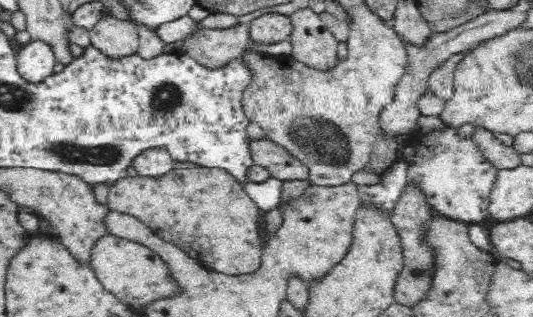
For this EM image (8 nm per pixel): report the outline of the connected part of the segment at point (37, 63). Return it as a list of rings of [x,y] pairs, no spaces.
[[[31,39],[17,55],[17,69],[30,82],[40,82],[54,72],[57,63],[54,47],[42,39]]]

